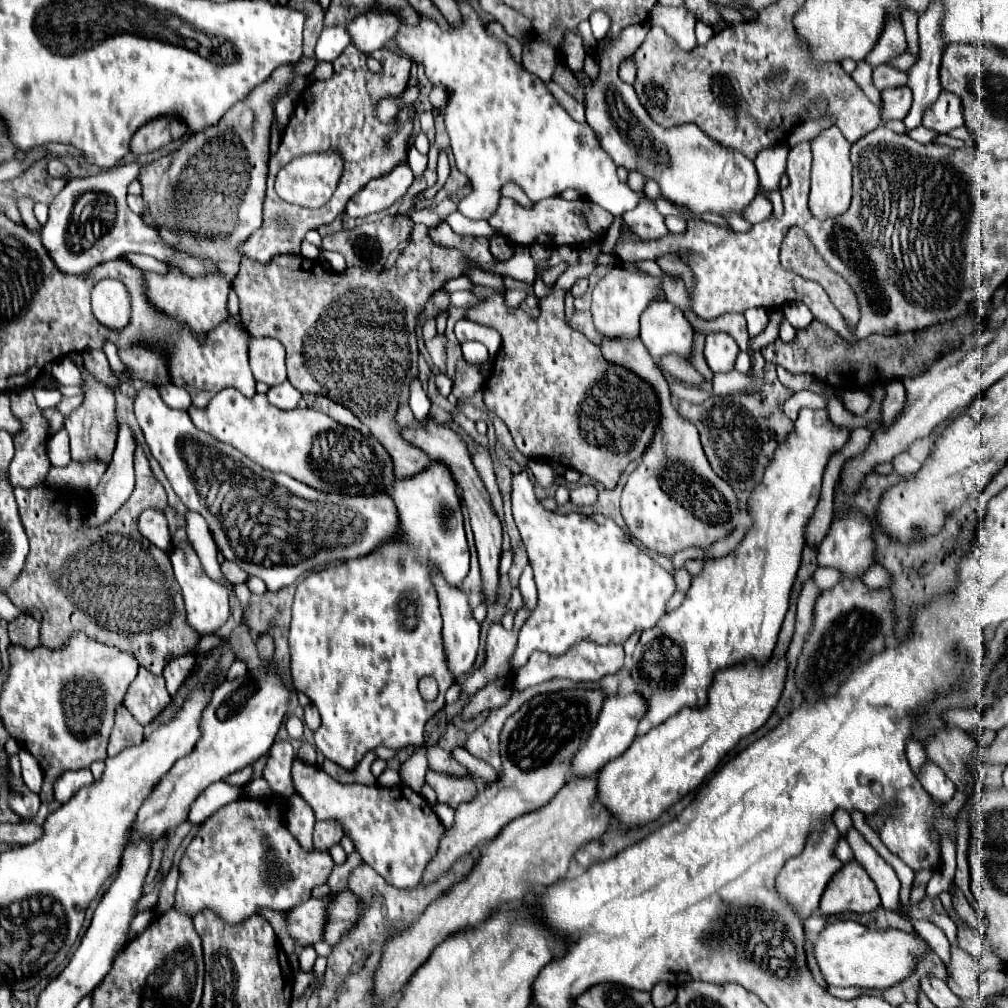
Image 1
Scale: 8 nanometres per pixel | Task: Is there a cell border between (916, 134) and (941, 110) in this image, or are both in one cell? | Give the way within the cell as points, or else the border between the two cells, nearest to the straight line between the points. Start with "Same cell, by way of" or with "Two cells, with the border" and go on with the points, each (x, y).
Two cells, with the border (921, 126), (934, 130), (939, 134)

